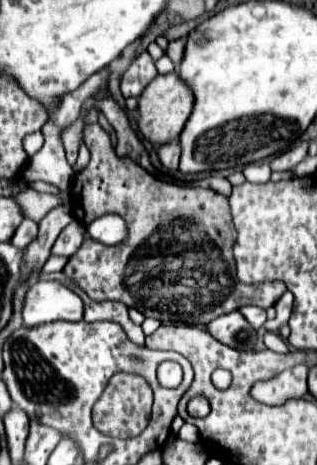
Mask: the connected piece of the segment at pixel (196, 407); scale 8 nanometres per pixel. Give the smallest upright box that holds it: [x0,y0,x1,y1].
[189,398,209,416]

